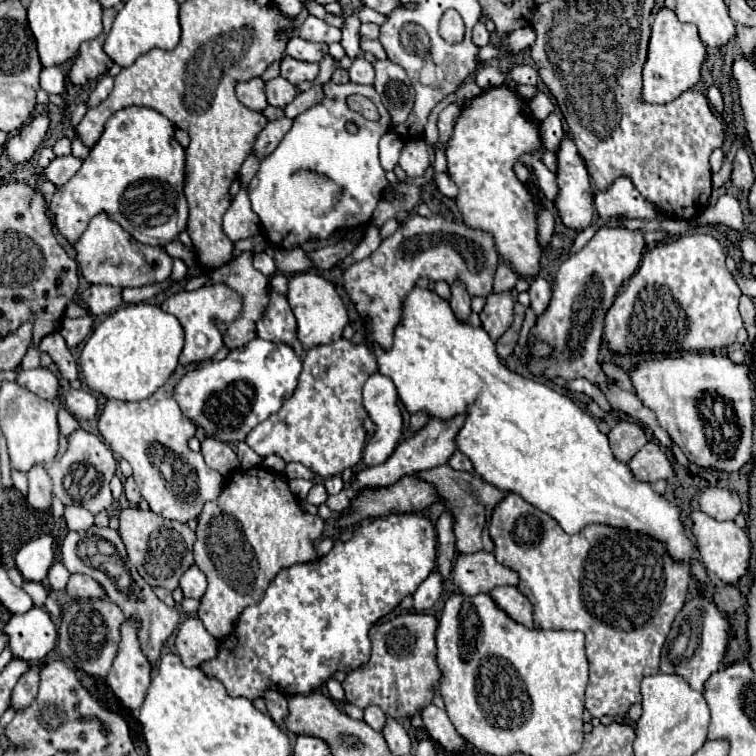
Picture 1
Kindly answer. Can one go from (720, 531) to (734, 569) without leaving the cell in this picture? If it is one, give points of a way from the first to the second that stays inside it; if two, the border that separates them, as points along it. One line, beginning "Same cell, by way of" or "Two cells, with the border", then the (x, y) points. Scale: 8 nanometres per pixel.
Same cell, by way of (728, 550)

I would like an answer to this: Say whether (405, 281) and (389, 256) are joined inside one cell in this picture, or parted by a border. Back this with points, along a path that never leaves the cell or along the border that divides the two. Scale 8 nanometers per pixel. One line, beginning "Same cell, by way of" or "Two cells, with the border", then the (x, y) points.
Same cell, by way of (392, 273)

